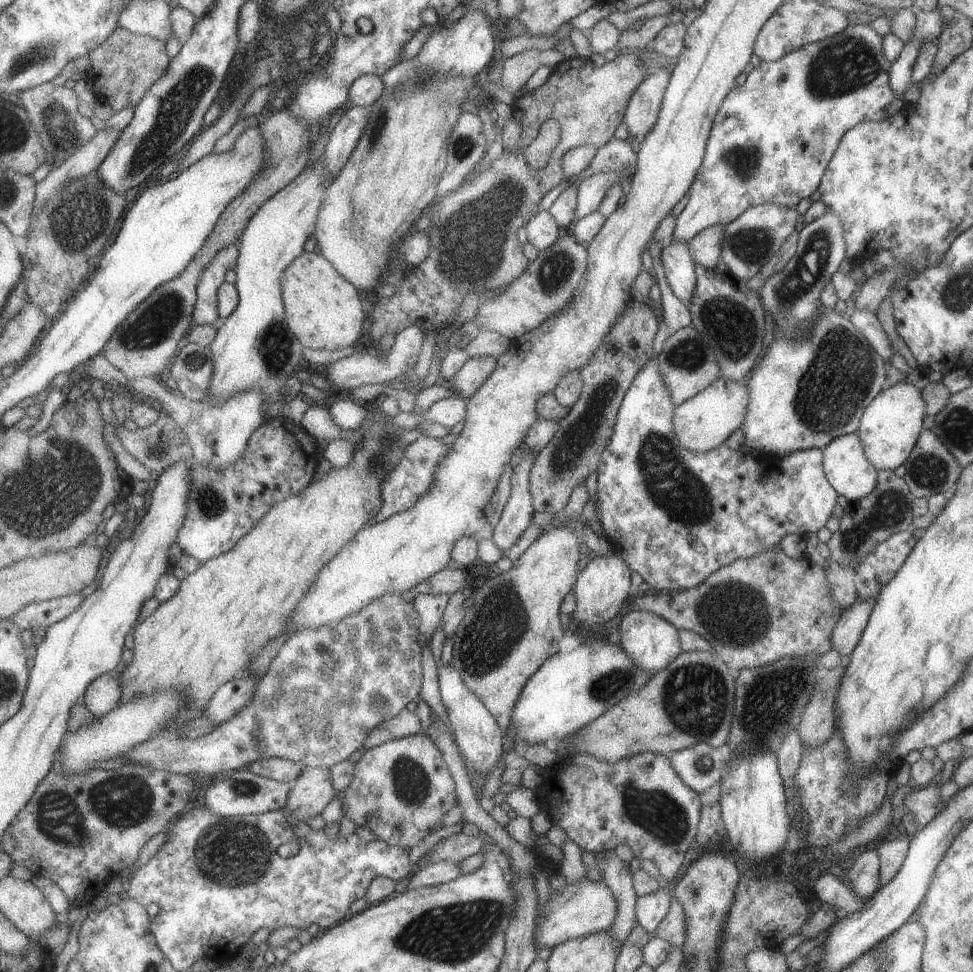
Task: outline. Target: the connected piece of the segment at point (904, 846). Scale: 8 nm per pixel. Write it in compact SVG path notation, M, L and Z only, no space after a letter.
M900 832L877 849L880 856L880 886L887 885L899 873L909 849L911 834Z

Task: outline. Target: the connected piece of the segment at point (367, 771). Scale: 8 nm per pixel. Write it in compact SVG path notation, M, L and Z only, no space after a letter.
M420 733L366 749L357 757L356 763L354 780L342 795L344 816L357 822L359 827L369 828L395 847L410 851L414 846L420 846L434 830L443 827L445 816L459 803L457 780L445 752L428 734Z

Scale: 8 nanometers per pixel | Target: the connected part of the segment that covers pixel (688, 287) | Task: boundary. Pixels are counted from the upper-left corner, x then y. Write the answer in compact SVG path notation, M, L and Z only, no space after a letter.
M672 240L669 244L665 244L662 258L665 275L673 293L678 300L688 305L697 283L696 262L688 242Z

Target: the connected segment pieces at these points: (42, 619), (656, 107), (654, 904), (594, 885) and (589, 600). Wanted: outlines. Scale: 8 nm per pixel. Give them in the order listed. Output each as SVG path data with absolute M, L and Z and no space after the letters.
M76 593L49 601L35 602L23 608L14 618L15 623L24 630L44 627L49 629L57 622L68 618L85 601L84 596Z
M663 68L650 71L629 100L624 122L629 128L627 141L636 152L655 127L670 77Z
M666 888L637 897L635 904L637 924L642 925L652 935L668 914L673 897L673 893L668 892Z
M582 879L579 883L567 885L562 894L552 896L550 902L542 915L544 918L539 920L538 938L539 947L542 945L549 946L552 950L562 943L574 940L580 937L592 935L598 931L608 931L620 916L620 905L617 903L617 897L612 894L613 889L608 888L605 882Z
M618 554L605 556L594 556L588 563L587 567L581 572L579 581L577 582L575 591L578 599L578 610L576 616L594 626L594 624L604 624L608 620L618 616L618 612L624 608L624 604L628 602L630 596L630 570L628 564L624 564Z

